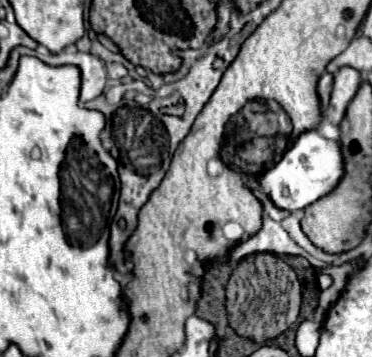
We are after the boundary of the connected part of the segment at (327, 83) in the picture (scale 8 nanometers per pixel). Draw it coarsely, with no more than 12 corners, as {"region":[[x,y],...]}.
{"region":[[323,74],[317,92],[321,102],[329,102],[331,74]]}

